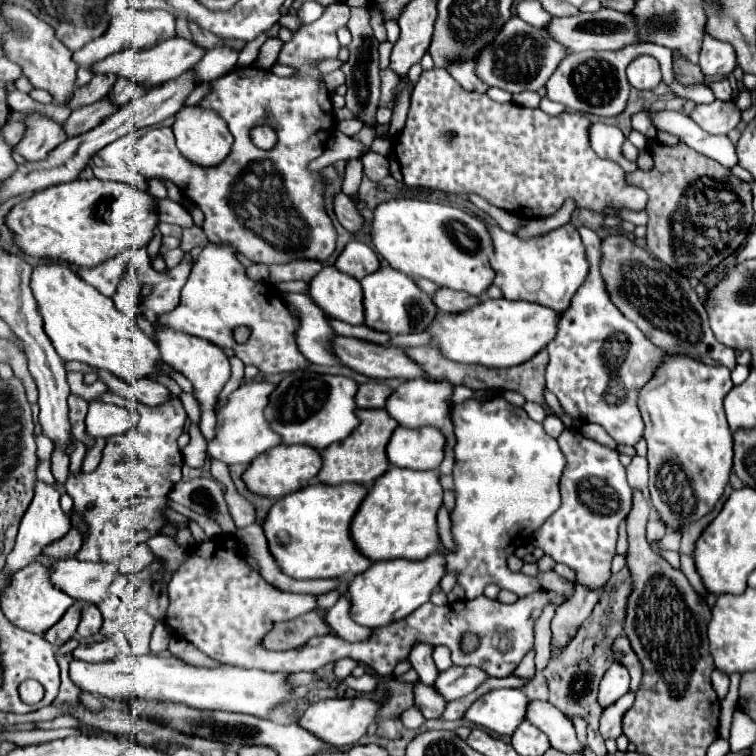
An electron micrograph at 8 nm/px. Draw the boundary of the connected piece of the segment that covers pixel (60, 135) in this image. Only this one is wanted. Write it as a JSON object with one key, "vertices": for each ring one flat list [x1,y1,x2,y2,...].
{"vertices":[[28,112,22,122,26,124,26,130,14,152,26,160,44,160,56,144,66,140,62,126,40,112]]}

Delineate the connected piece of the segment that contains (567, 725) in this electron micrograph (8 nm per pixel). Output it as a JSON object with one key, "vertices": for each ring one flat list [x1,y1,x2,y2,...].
{"vertices":[[532,702,528,706,526,720,530,720,536,728,540,728,548,738,552,748,560,752,584,752,584,746,578,742,574,726,570,718,566,718,558,708,550,702]]}

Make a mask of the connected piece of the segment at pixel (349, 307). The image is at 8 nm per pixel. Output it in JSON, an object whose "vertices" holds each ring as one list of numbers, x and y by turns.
{"vertices":[[334,266,322,268,314,282,310,282,314,302,332,318,348,324,364,324,362,286,348,274,342,274]]}

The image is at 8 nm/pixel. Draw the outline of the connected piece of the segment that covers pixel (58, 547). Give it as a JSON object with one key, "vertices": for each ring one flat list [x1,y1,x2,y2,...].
{"vertices":[[72,528,68,532,68,536,64,536,62,540,58,540,54,544,50,544,44,550,44,554,48,554,54,560,60,560,60,558,68,560,68,558,72,558,80,550,80,546,82,546,82,536,80,536,80,532,76,528]]}

